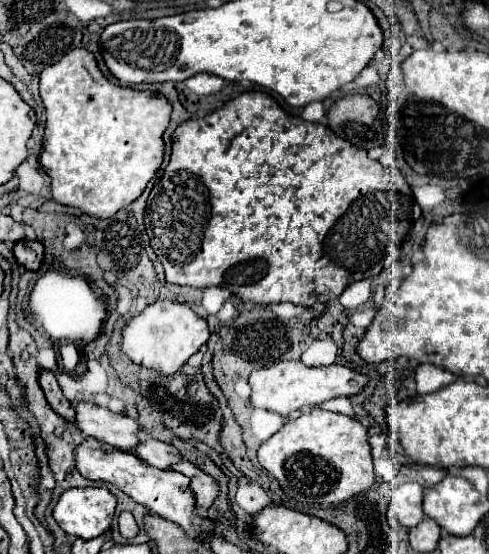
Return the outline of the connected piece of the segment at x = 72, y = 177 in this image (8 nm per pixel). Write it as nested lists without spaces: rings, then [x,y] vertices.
[[[76,48],[40,74],[40,96],[46,106],[46,132],[40,164],[52,178],[52,198],[76,206],[96,218],[110,218],[144,192],[164,160],[162,134],[168,128],[172,104],[154,92],[138,92],[110,82],[98,68],[94,54]]]

